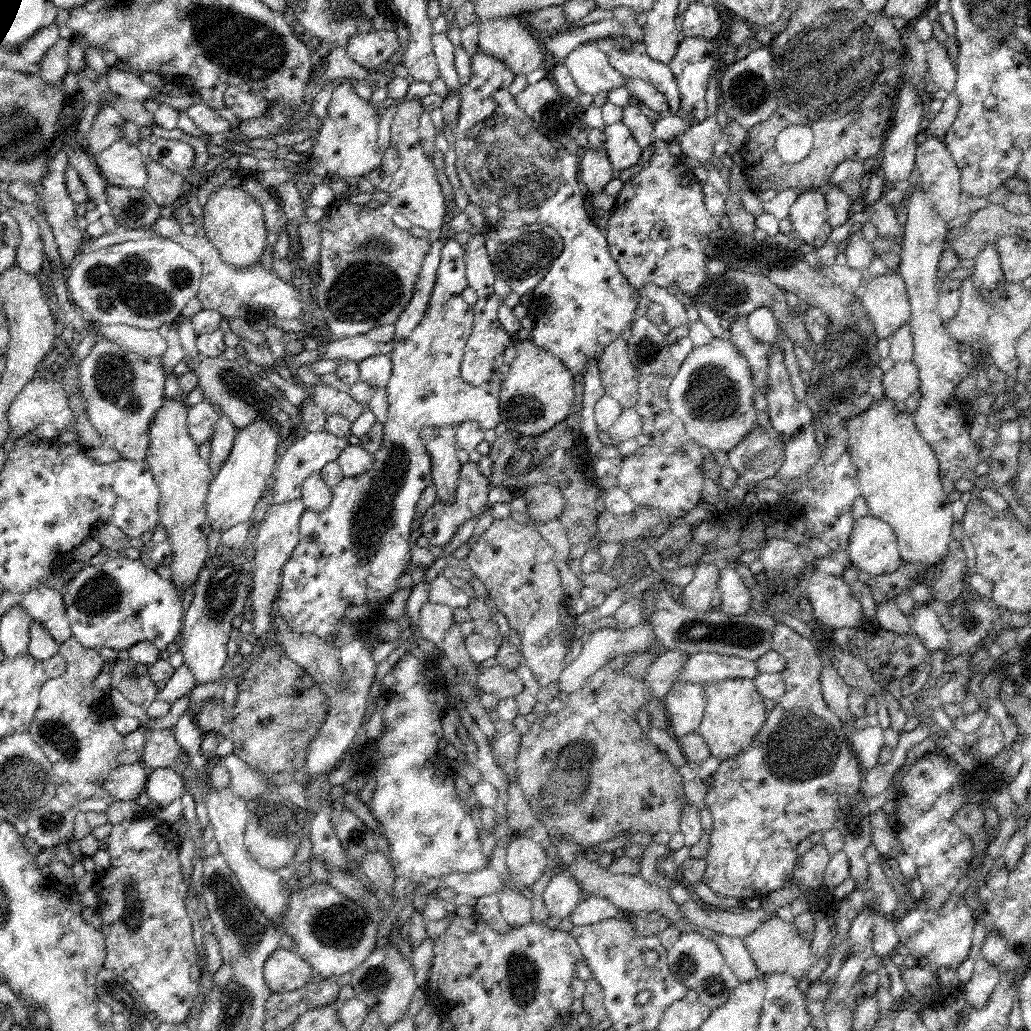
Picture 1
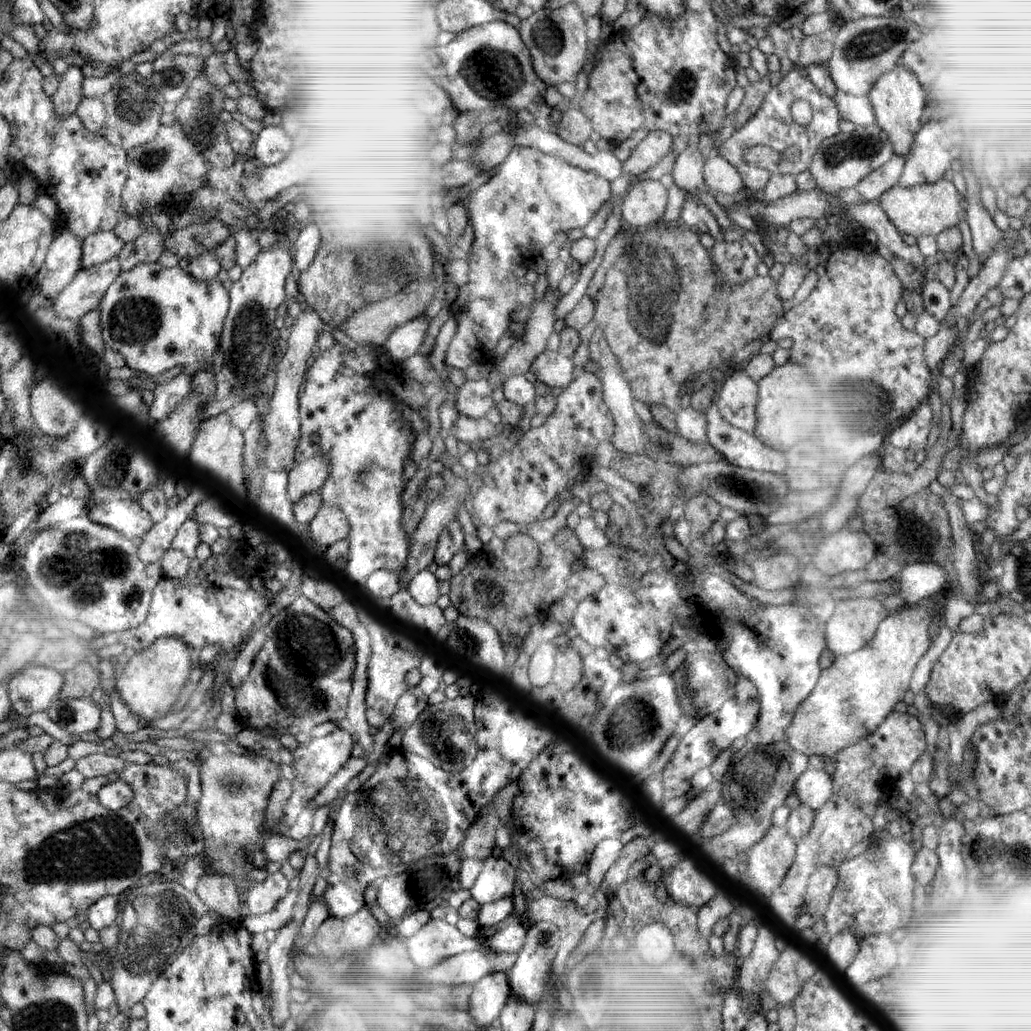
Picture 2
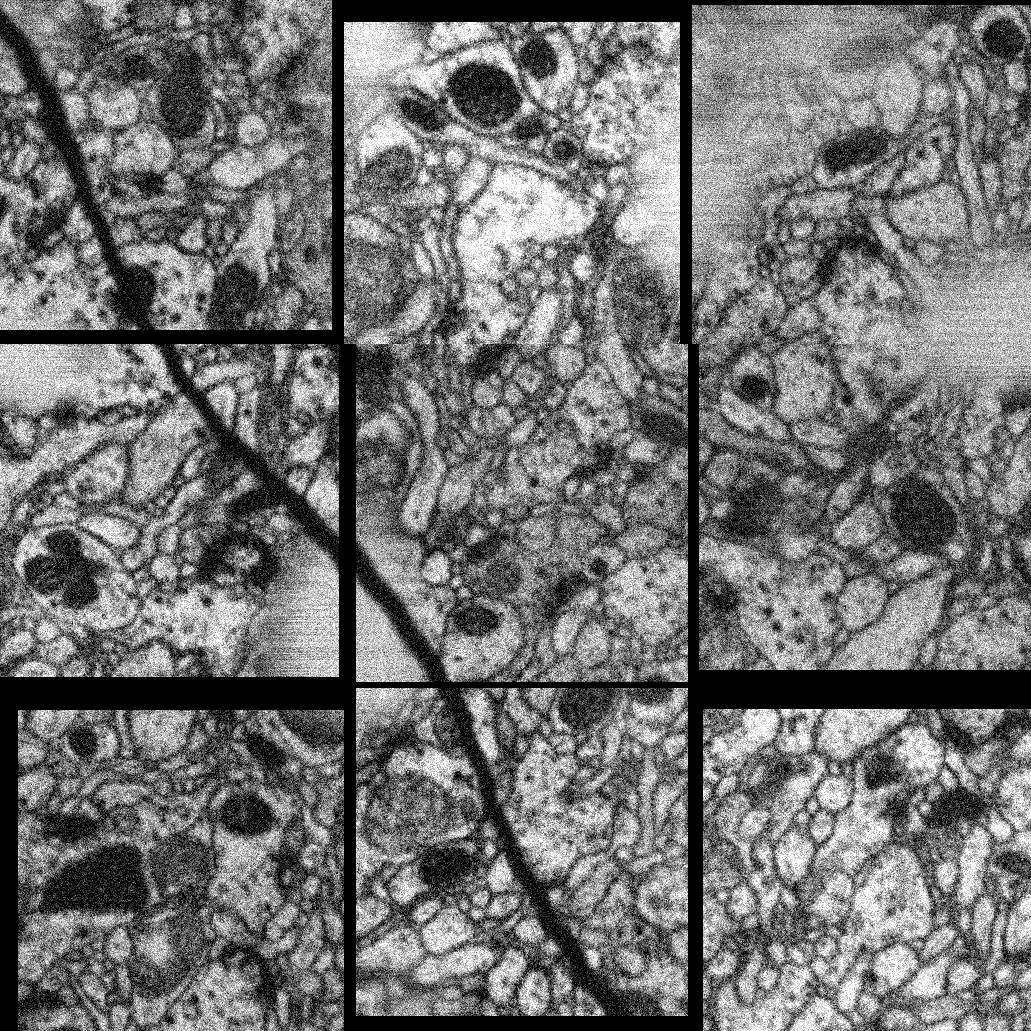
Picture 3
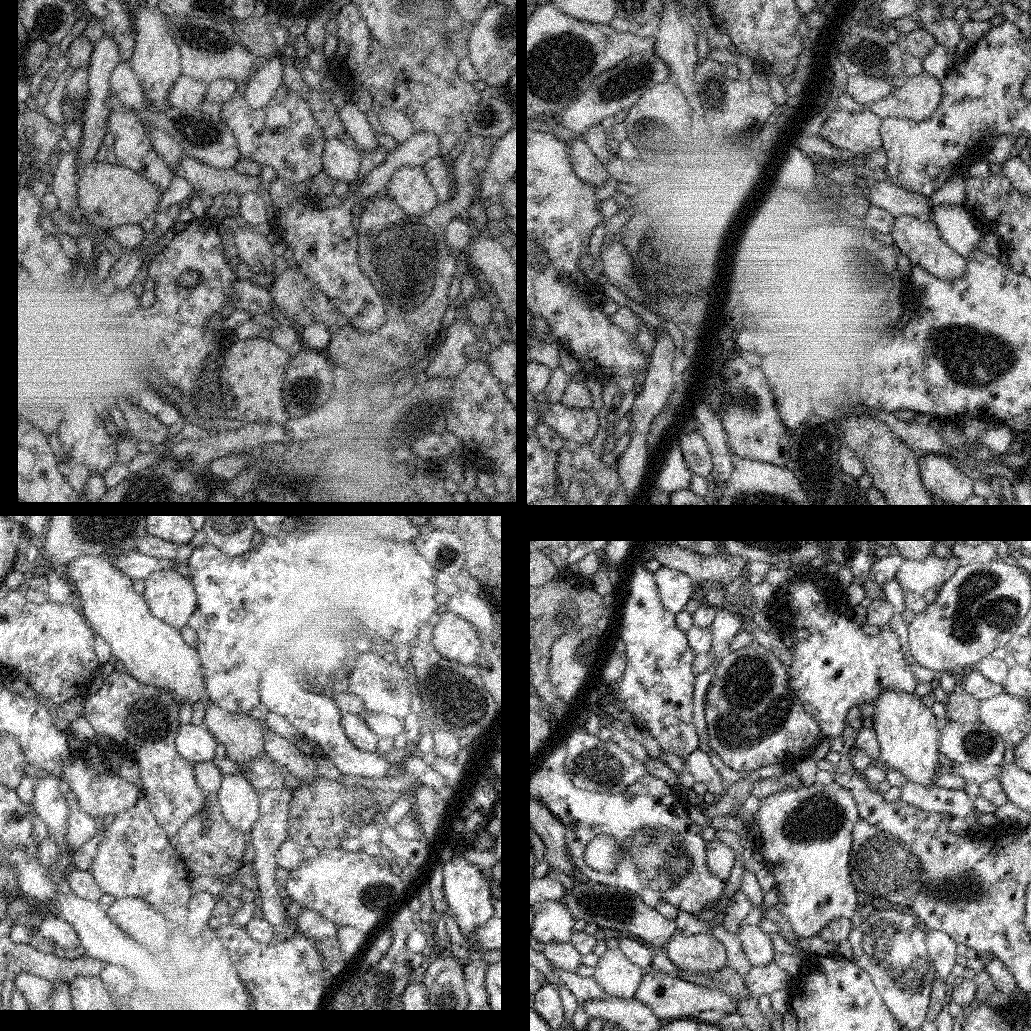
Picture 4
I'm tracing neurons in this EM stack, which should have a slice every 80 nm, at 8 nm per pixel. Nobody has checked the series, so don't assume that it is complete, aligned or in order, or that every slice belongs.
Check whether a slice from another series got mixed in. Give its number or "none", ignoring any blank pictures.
none

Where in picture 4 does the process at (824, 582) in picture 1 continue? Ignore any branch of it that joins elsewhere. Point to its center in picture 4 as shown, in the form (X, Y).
(167, 520)

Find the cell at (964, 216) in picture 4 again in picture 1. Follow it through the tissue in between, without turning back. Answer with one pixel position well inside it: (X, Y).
(14, 626)

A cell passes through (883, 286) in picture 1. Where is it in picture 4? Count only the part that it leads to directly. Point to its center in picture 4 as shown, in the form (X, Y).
(238, 799)

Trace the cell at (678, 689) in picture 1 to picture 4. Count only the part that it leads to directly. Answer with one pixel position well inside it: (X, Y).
(309, 378)

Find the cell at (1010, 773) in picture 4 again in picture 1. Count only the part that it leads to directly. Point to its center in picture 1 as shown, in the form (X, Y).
(126, 84)

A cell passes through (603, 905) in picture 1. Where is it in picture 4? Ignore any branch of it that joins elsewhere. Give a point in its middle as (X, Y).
(341, 163)

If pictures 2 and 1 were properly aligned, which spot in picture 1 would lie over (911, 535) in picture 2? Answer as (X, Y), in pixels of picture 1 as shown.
(894, 646)

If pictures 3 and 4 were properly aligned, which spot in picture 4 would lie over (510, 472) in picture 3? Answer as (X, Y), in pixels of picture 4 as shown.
(555, 471)

